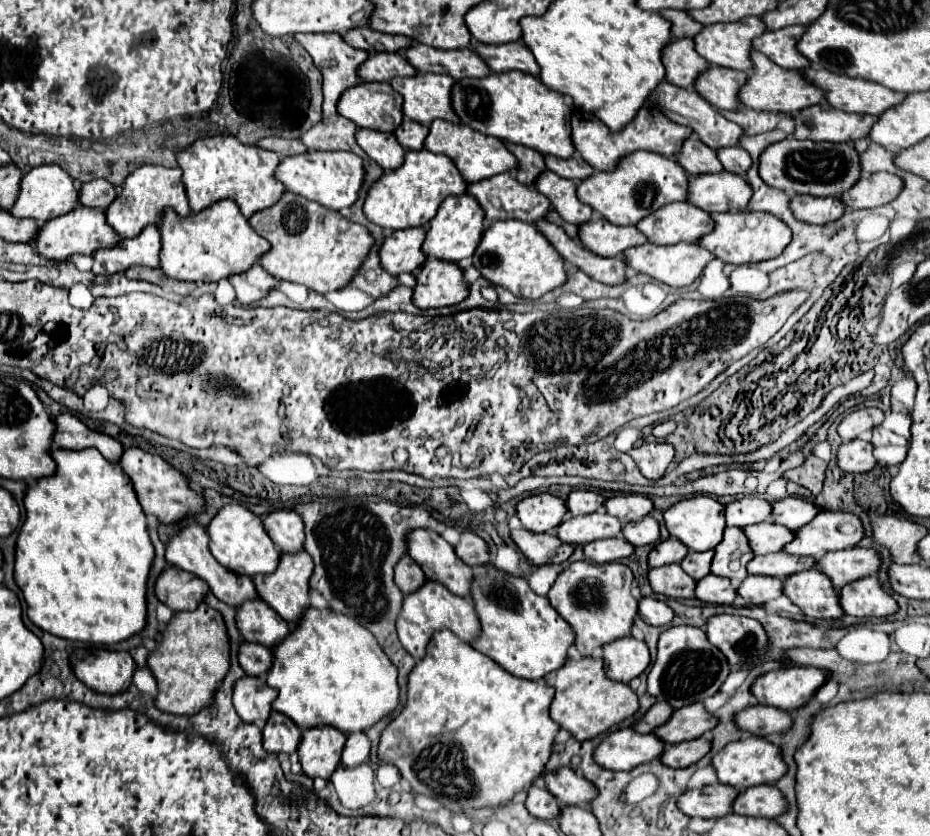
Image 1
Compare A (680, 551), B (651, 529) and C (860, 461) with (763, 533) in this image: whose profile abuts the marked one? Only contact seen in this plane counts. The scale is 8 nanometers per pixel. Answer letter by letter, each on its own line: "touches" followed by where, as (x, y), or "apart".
A: apart
B: apart
C: apart

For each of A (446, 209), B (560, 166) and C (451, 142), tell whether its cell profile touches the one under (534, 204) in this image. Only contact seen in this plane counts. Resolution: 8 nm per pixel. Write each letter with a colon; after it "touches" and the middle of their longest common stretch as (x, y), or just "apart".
A: touches (480, 205)
B: apart
C: touches (490, 176)

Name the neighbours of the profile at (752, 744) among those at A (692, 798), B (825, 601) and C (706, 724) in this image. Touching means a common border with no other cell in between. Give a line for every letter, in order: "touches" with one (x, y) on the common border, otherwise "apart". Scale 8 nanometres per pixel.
A: touches (729, 785)
B: apart
C: apart

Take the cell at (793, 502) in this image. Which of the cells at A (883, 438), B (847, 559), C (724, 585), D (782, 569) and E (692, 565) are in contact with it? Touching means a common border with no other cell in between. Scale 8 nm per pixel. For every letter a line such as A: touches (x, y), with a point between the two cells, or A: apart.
A: apart
B: apart
C: apart
D: apart
E: apart

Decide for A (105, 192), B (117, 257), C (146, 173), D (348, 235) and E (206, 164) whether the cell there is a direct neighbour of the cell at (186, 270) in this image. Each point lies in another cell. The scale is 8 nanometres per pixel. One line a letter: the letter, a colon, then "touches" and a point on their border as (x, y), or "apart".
A: apart
B: touches (161, 246)
C: touches (175, 212)
D: touches (262, 237)
E: touches (219, 201)

